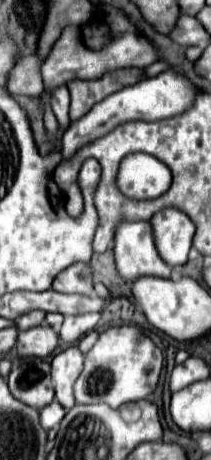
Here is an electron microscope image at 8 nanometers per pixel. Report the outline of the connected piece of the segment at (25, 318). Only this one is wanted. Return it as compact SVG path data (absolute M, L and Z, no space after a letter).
M30 311L30 313L22 315L22 317L18 317L16 319L16 325L18 325L18 329L24 331L24 329L30 329L30 327L42 325L44 323L44 317L46 317L44 311Z

